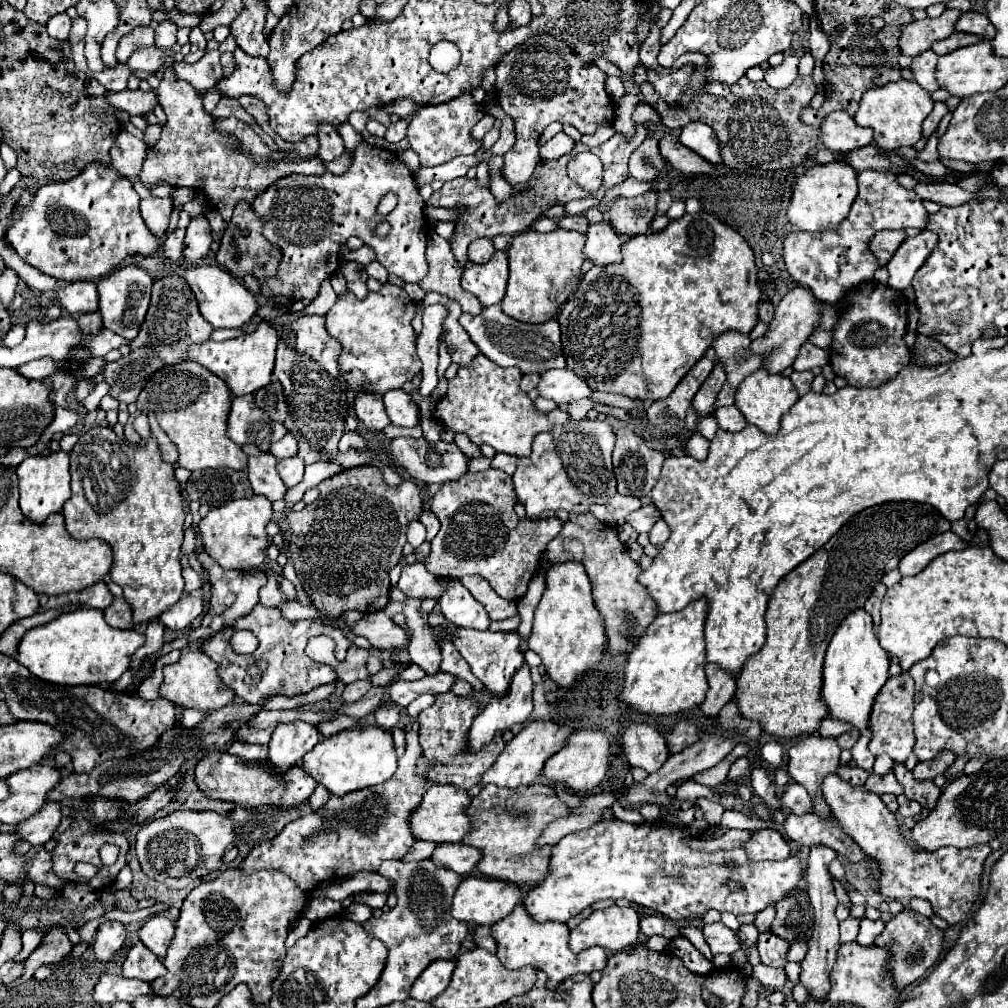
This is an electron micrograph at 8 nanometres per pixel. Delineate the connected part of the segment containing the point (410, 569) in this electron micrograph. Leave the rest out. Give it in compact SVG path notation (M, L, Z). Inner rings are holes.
M413 563L401 571L397 587L413 599L439 599L445 593L447 579L431 575L423 563Z

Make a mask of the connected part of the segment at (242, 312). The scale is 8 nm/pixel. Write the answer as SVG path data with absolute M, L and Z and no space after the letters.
M197 265L185 271L185 281L189 283L189 287L193 289L197 303L199 303L199 311L201 315L217 329L217 327L241 327L245 325L253 313L257 311L257 299L253 293L249 293L241 281L237 281L235 277L231 277L227 271L223 271L217 265Z

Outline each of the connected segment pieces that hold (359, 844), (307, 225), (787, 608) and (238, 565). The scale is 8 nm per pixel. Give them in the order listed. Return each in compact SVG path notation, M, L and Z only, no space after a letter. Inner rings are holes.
M419 723L407 725L407 751L399 759L397 771L391 781L375 785L373 789L359 789L343 797L331 799L315 813L305 815L289 825L271 841L251 849L239 863L239 871L251 875L253 871L281 871L289 875L301 891L311 891L333 877L349 877L359 871L377 871L385 859L403 859L413 847L415 835L411 833L411 815L421 805L427 783L415 777L415 761L421 753L417 741Z
M361 143L355 149L355 161L345 175L323 173L319 177L289 175L277 179L253 201L255 213L265 223L265 237L271 243L277 243L283 251L281 267L277 277L261 283L265 297L281 295L289 301L303 299L311 303L319 285L329 279L339 265L339 245L345 243L351 235L363 239L377 253L377 261L393 275L409 283L419 283L427 275L425 245L427 245L427 219L423 217L423 197L415 185L413 173L391 149L371 147ZM385 193L397 193L399 205L387 215L377 213L379 199ZM379 221L389 221L391 231L387 239L373 235L373 229Z
M891 501L881 503L861 513L853 515L827 543L823 549L815 551L803 565L797 565L783 581L777 585L777 595L771 595L765 621L767 621L767 639L759 653L751 655L743 665L743 671L737 677L737 705L739 711L757 719L769 735L777 737L795 737L815 733L819 729L819 719L827 715L823 703L819 703L819 685L821 685L821 665L825 649L833 637L833 629L855 609L861 609L869 599L883 575L897 569L899 561L913 551L923 541L941 535L951 529L951 523L931 505L913 503L913 501Z
M253 495L251 499L235 499L223 507L215 507L199 523L199 537L207 553L223 569L255 569L267 557L269 537L265 525L271 521L273 509L271 501L263 495Z

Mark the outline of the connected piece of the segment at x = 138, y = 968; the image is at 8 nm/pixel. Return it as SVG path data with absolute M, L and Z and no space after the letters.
M135 943L129 949L127 959L123 961L123 977L135 977L151 983L163 975L165 975L163 961L153 951L149 951L143 943Z

